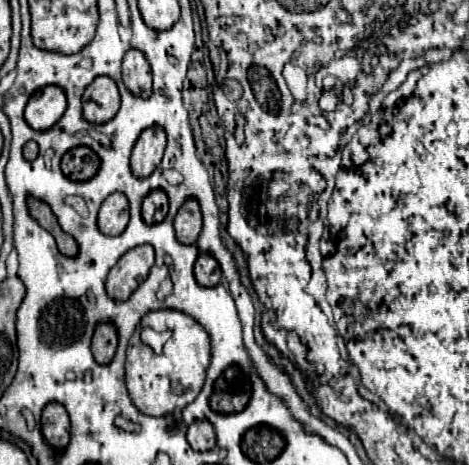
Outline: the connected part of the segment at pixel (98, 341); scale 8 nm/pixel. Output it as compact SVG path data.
M99 323L95 327L91 351L97 363L109 363L117 349L117 329L113 323Z

